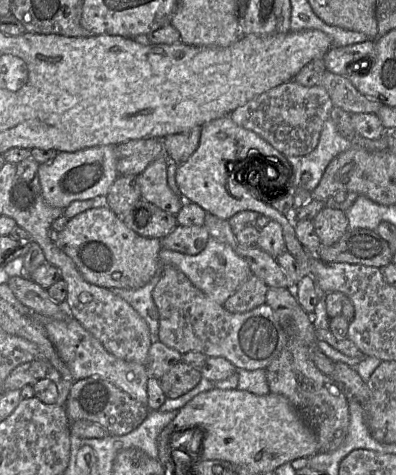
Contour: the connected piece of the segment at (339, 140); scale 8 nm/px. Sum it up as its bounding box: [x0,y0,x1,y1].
[286,117,352,191]

